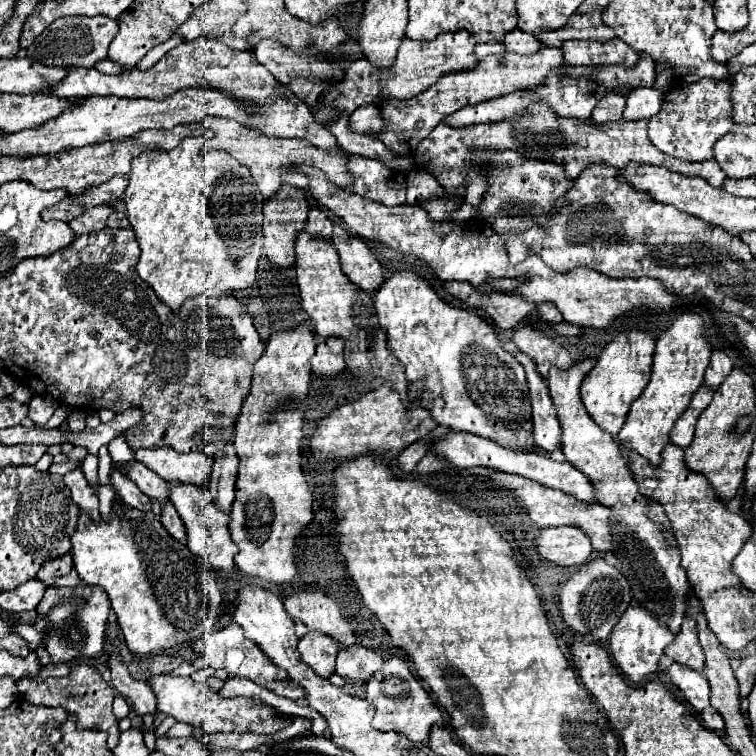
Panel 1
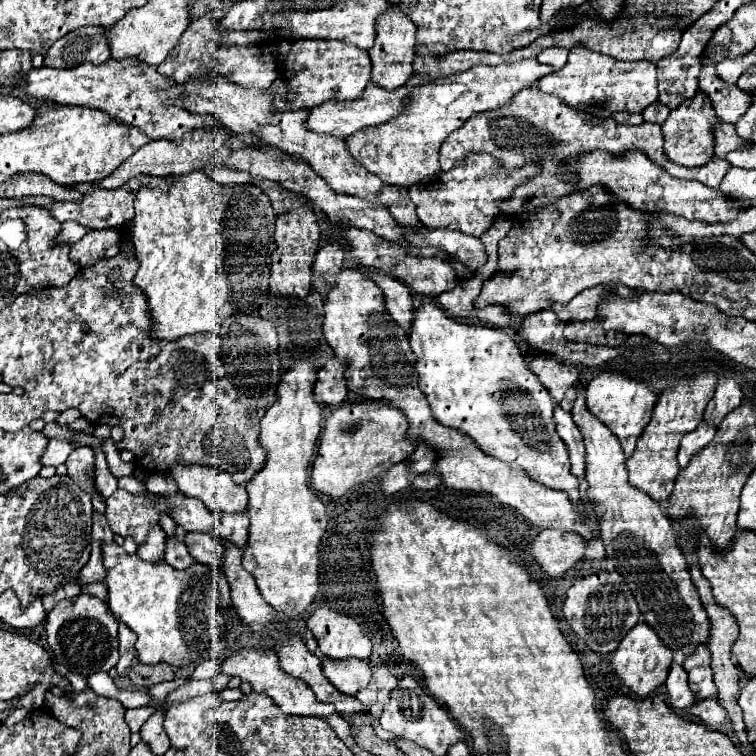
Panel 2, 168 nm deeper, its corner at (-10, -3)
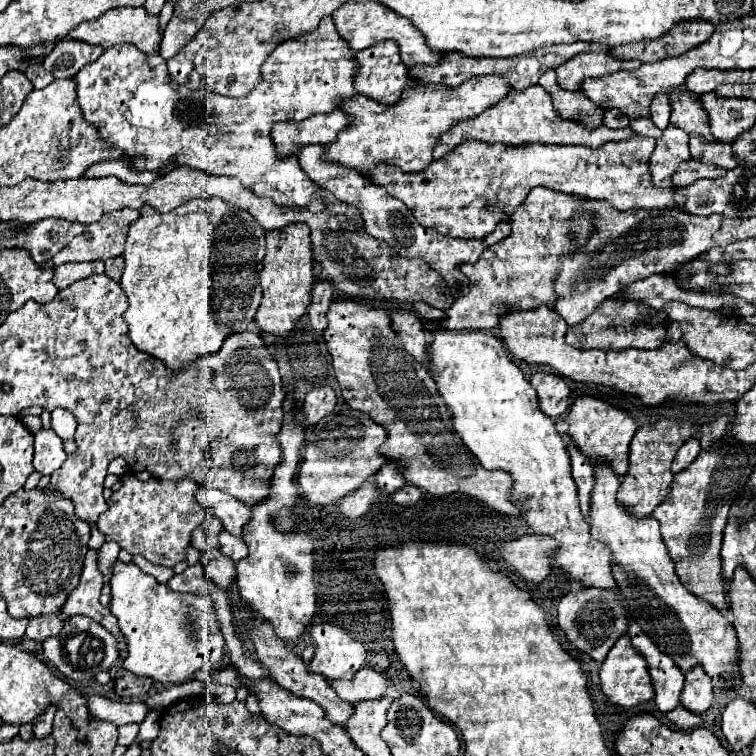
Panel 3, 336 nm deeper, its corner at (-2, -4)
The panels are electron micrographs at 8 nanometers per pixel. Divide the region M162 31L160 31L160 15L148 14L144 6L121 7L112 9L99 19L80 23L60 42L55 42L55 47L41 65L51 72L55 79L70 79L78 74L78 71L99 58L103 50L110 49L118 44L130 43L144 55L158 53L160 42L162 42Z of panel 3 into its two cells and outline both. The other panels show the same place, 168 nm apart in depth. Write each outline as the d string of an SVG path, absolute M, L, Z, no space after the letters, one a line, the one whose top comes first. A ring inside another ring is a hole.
M140 6L112 9L101 15L99 19L80 23L72 31L69 31L66 37L100 46L103 50L110 49L110 47L118 44L130 43L144 52L144 55L154 55L154 53L158 53L163 34L160 31L160 15L148 14L145 7Z
M65 37L60 42L55 42L55 47L41 65L51 72L55 79L70 79L78 71L99 58L103 48L94 44Z

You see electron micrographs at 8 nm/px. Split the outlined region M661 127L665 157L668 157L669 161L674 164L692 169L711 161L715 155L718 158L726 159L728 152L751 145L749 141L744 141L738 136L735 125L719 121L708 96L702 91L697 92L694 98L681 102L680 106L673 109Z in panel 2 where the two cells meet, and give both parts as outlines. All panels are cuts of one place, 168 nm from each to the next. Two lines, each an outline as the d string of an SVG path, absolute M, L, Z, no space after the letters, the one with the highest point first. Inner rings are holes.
M702 91L697 92L694 98L681 102L680 106L673 109L669 113L668 119L661 125L665 157L668 157L669 161L674 162L674 164L692 169L711 161L711 158L715 156L713 131L717 121L719 119L711 102L709 102L708 96Z
M717 121L713 131L714 155L726 159L728 152L738 150L739 147L749 147L751 143L744 141L736 133L735 125Z

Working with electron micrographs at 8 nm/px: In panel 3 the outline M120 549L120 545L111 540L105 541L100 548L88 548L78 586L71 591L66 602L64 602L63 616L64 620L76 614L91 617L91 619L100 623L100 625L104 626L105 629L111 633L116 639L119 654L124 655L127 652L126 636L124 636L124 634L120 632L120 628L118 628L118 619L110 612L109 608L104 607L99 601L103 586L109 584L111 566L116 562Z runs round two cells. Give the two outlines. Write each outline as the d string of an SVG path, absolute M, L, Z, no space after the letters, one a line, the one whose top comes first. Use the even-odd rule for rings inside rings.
M105 541L99 548L99 568L103 573L103 580L105 584L109 584L111 577L111 566L116 562L118 554L120 553L120 545L113 541Z
M88 548L78 586L64 602L64 620L76 614L91 617L111 633L116 639L119 654L124 655L127 652L126 636L118 628L118 619L99 601L104 585L103 573L99 568L99 548Z

